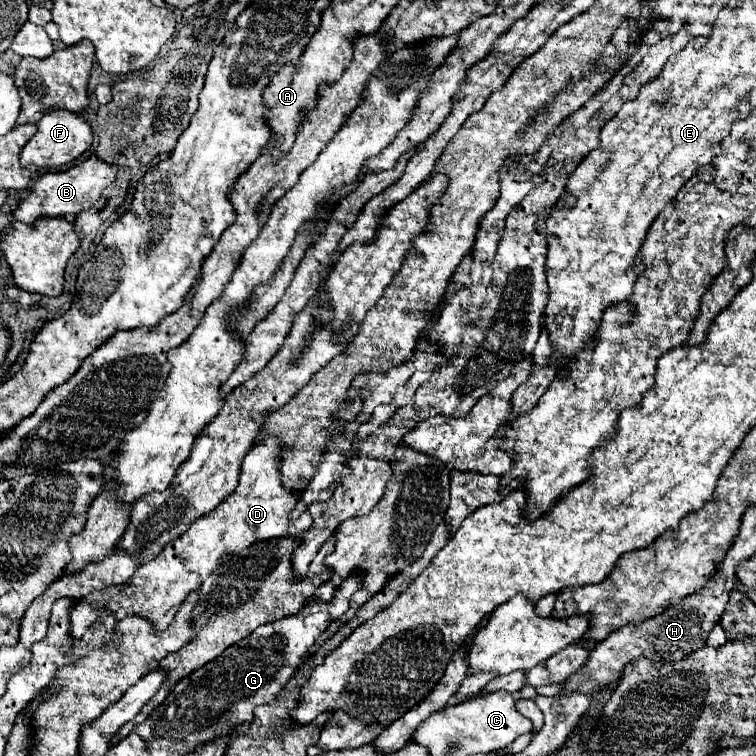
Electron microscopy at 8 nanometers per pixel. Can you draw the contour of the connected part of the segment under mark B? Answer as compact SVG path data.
M90 156L82 164L76 164L64 172L48 172L36 180L36 186L30 192L30 196L20 202L20 206L12 216L14 220L32 224L34 220L42 217L66 216L66 214L78 214L82 210L88 210L98 202L102 190L116 180L116 170L118 170L116 166L102 162L96 156Z

